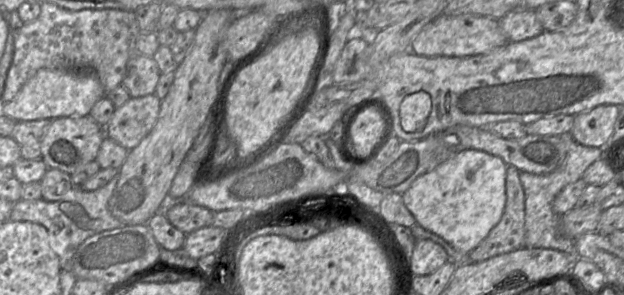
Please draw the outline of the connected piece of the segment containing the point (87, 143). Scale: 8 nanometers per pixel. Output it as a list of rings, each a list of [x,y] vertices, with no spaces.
[[[90,116],[61,117],[51,120],[40,140],[42,160],[48,168],[59,169],[69,175],[83,170],[85,165],[95,161],[105,138],[105,129]]]

